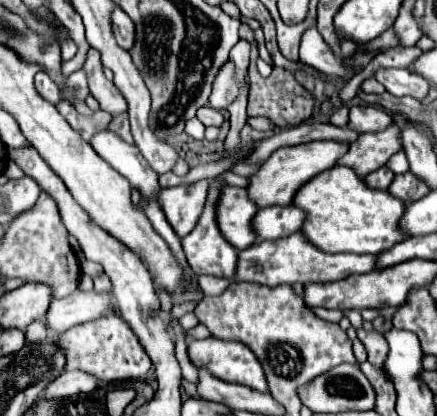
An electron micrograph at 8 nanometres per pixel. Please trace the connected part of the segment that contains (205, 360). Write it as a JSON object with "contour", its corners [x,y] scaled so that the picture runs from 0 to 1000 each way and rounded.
{"contour":[[[492,810],[437,820],[428,829],[428,853],[446,882],[460,877],[465,887],[478,887],[487,906],[570,925],[588,940],[611,940],[597,873],[574,849],[574,839],[547,820],[506,820]]]}

